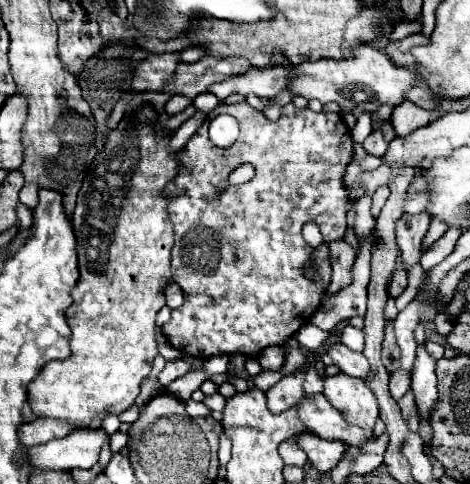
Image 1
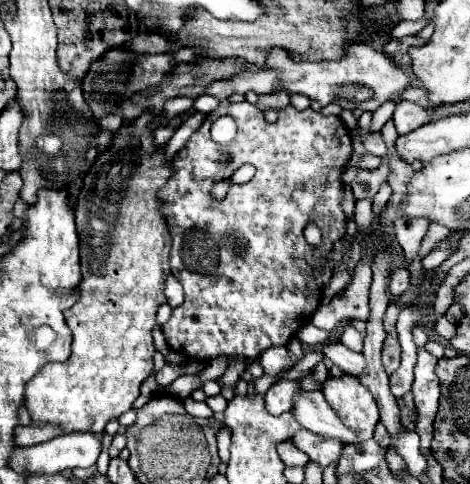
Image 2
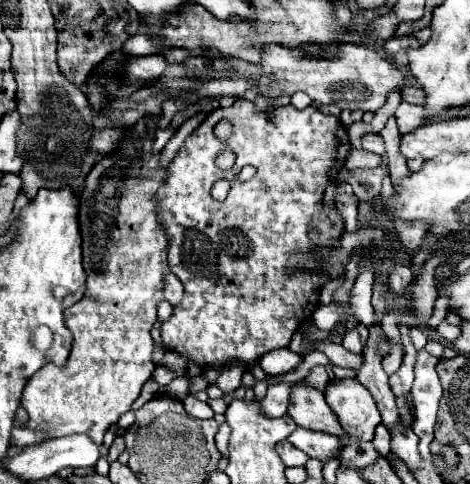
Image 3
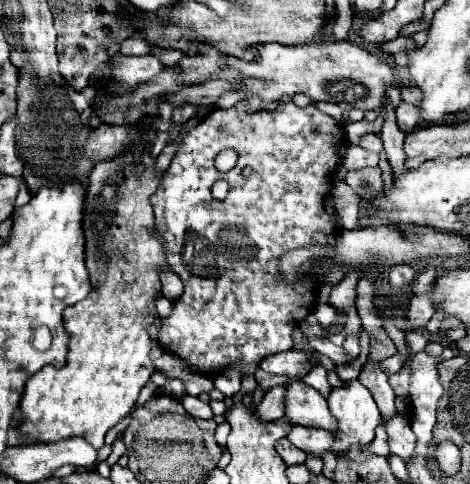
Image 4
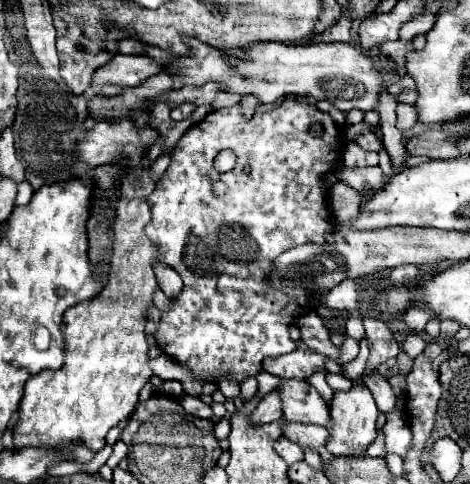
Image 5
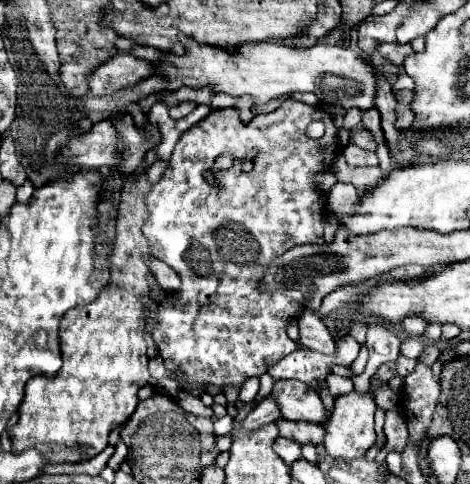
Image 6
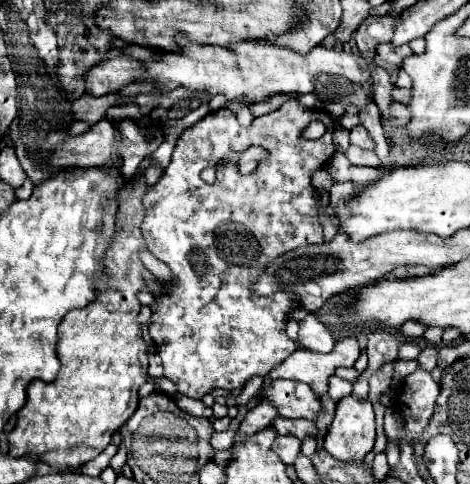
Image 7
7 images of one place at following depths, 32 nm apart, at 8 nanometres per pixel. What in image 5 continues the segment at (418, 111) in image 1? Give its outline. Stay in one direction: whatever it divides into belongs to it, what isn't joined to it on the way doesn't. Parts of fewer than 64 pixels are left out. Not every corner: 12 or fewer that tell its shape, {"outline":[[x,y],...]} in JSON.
{"outline":[[398,104],[400,130],[416,124],[416,108],[410,104]]}

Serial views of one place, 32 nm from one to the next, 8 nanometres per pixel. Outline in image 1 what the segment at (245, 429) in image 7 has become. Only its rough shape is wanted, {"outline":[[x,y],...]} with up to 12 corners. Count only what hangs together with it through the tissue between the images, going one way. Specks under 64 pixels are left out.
{"outline":[[304,372],[284,376],[266,392],[272,414],[304,396]]}

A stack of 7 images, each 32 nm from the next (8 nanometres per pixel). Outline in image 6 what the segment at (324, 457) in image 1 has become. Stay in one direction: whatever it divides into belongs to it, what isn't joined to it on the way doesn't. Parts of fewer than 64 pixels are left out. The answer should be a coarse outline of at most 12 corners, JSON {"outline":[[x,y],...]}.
{"outline":[[276,420],[282,436],[322,444],[326,430],[320,424]]}

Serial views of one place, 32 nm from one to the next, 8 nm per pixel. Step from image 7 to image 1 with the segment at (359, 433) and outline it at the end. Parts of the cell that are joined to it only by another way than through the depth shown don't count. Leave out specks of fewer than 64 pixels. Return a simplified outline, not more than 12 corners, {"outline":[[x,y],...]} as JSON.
{"outline":[[326,376],[322,394],[368,438],[378,402],[362,378]]}

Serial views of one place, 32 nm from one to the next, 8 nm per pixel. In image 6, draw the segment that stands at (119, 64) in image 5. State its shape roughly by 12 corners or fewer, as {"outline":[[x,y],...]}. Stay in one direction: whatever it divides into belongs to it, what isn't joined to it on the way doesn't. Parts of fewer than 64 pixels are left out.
{"outline":[[116,54],[90,74],[94,96],[148,78],[150,62]]}

